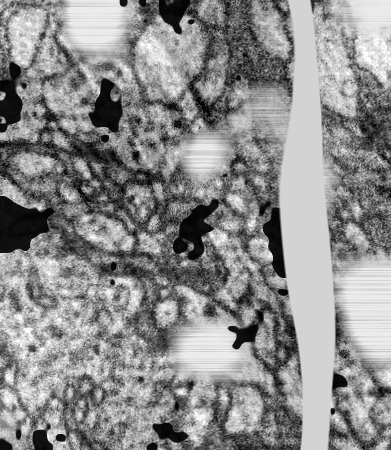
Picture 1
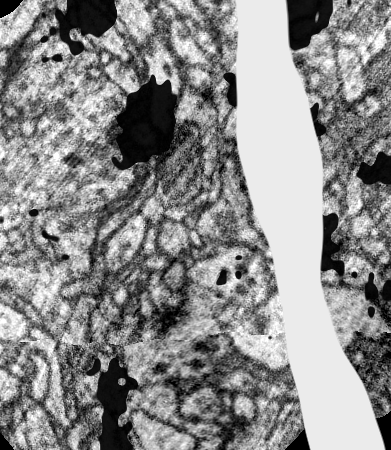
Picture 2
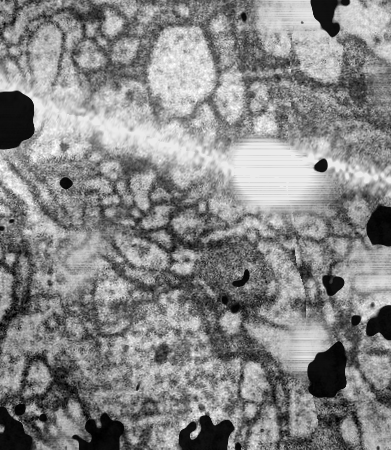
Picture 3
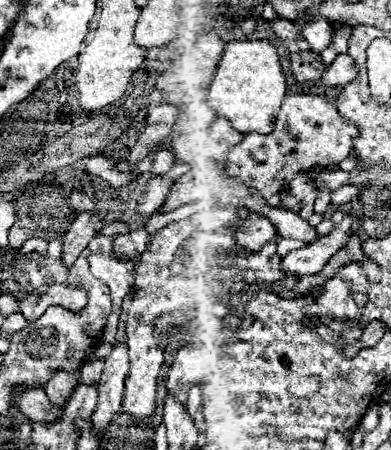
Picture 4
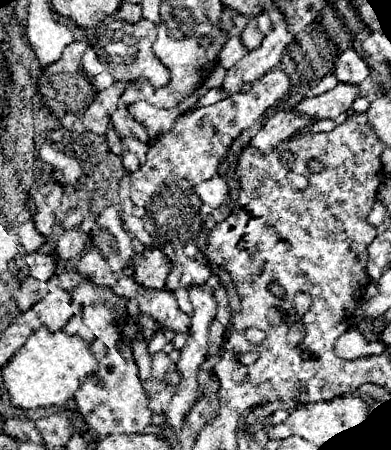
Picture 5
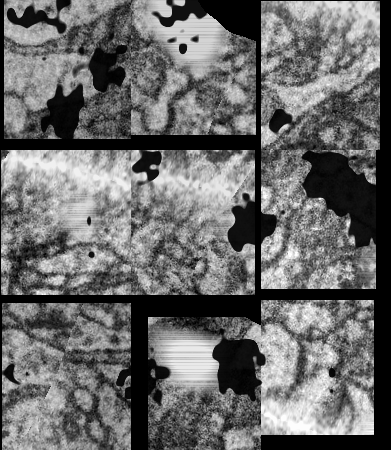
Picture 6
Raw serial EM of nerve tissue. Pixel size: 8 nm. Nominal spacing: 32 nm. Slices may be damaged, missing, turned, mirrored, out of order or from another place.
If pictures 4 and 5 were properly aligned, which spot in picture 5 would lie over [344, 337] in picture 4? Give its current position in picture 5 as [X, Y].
[287, 304]

